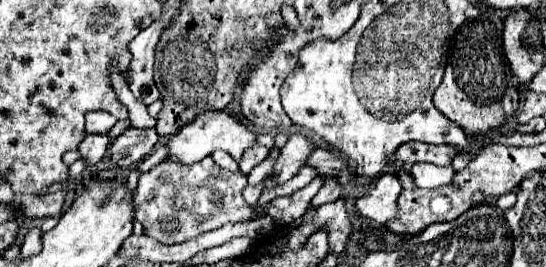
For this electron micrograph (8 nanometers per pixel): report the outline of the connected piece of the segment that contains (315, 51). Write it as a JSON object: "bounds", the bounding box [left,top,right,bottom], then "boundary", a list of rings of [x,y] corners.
{"bounds":[280,18,468,186],"boundary":[[[358,18],[354,28],[338,40],[320,38],[306,44],[300,50],[298,66],[286,76],[280,88],[282,106],[294,126],[316,132],[330,144],[332,150],[346,156],[354,166],[358,186],[372,184],[382,174],[384,166],[390,164],[396,148],[410,140],[468,148],[466,132],[434,106],[432,96],[440,82],[430,82],[430,90],[426,90],[422,106],[418,106],[414,114],[406,114],[406,118],[374,118],[374,114],[362,106],[362,98],[358,100],[358,94],[354,94],[354,80],[350,78],[354,78],[354,46],[358,46],[358,38],[362,38],[362,30],[366,30],[366,26],[370,26],[370,18]]]}

